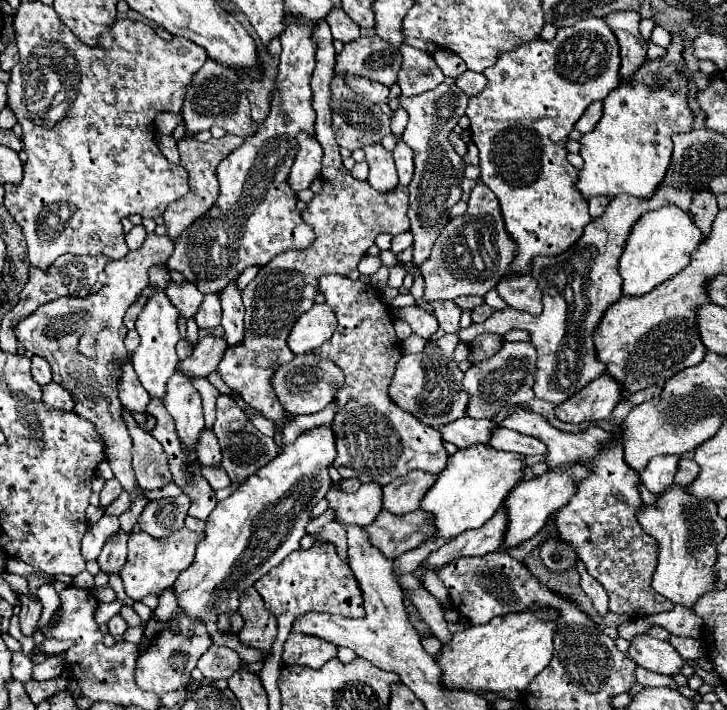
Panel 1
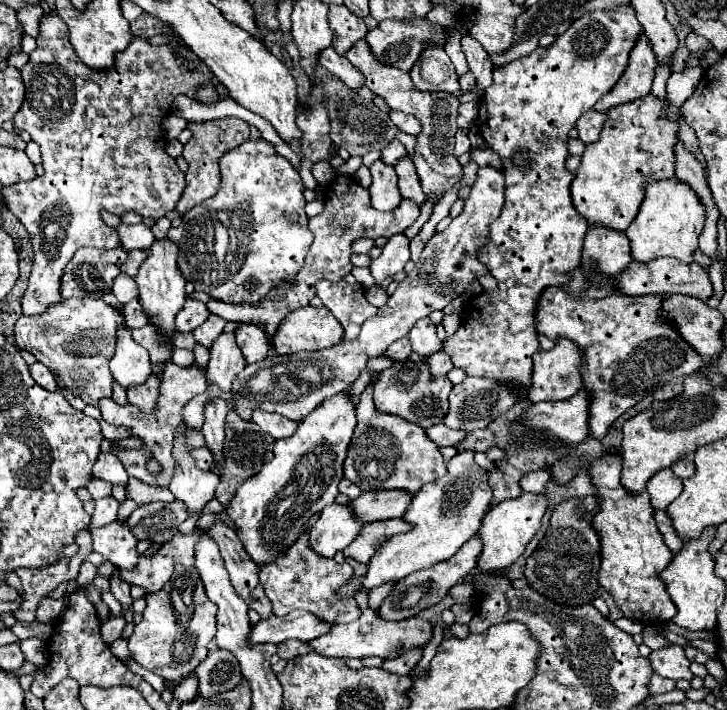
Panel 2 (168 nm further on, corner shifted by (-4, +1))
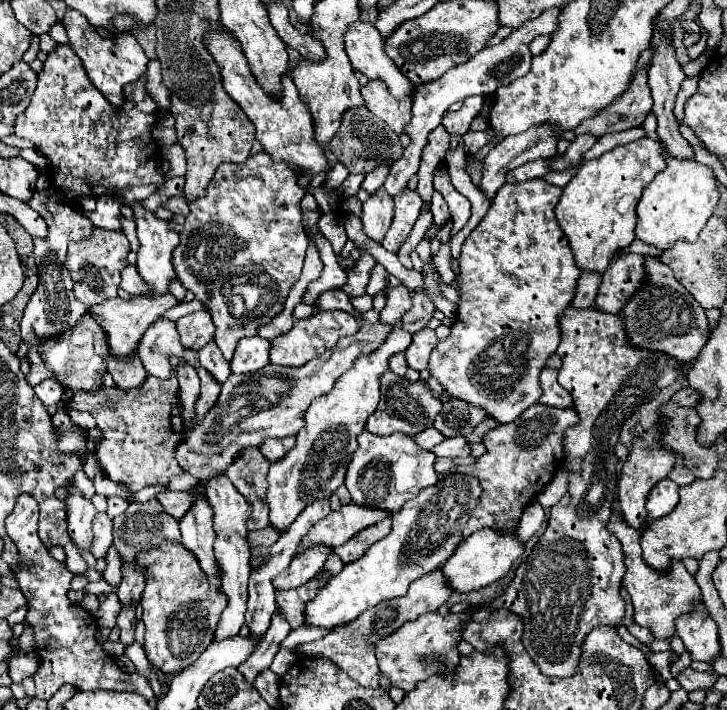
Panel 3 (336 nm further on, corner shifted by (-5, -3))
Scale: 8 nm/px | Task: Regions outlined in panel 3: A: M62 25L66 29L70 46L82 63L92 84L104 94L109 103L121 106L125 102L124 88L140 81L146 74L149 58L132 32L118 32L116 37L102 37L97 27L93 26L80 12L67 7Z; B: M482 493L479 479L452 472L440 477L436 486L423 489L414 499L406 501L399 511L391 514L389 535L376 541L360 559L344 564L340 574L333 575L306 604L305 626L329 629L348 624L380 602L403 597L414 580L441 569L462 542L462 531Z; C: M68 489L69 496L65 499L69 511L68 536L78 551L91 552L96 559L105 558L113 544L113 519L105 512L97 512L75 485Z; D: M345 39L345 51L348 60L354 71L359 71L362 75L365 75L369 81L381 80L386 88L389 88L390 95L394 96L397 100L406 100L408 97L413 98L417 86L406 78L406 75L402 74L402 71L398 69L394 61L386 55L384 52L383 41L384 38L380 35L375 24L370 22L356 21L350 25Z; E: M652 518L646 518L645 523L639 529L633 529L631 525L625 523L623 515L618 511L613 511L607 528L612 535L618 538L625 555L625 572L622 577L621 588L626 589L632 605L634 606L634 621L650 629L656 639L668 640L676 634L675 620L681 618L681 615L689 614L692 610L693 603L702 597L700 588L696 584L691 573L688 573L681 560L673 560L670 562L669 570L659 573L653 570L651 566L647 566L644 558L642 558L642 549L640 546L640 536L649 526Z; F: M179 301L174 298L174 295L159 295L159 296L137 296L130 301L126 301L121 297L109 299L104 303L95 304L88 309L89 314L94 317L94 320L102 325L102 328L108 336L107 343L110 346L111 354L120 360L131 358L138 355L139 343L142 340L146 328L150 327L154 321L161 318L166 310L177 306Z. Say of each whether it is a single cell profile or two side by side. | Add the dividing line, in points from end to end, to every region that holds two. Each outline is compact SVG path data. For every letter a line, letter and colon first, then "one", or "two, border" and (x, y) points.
A: one
B: one
C: two, border (97, 512), (92, 519), (90, 551)
D: one
E: one
F: one

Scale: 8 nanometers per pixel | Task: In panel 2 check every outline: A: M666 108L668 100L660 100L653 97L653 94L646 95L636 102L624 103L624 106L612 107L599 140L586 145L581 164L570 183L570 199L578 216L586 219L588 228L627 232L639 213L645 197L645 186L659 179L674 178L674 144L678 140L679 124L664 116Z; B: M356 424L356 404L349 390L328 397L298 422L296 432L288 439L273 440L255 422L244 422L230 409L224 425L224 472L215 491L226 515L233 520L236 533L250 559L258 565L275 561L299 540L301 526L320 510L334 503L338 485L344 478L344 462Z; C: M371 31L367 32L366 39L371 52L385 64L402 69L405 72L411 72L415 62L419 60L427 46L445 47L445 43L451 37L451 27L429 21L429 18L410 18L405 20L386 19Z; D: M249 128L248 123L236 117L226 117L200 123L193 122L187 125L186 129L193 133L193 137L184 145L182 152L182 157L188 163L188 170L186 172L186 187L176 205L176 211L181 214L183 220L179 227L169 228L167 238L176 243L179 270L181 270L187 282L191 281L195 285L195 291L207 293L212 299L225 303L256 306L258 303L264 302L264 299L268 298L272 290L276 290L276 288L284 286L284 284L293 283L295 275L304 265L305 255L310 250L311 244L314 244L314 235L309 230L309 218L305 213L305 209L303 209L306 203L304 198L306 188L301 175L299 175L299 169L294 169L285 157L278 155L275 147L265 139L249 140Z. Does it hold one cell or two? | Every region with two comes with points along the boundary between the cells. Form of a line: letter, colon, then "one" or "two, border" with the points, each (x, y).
A: one
B: two, border (275, 440), (272, 447), (273, 456), (236, 489), (233, 498), (225, 508)
C: one
D: two, border (248, 140), (229, 150), (217, 162), (218, 190), (181, 215)

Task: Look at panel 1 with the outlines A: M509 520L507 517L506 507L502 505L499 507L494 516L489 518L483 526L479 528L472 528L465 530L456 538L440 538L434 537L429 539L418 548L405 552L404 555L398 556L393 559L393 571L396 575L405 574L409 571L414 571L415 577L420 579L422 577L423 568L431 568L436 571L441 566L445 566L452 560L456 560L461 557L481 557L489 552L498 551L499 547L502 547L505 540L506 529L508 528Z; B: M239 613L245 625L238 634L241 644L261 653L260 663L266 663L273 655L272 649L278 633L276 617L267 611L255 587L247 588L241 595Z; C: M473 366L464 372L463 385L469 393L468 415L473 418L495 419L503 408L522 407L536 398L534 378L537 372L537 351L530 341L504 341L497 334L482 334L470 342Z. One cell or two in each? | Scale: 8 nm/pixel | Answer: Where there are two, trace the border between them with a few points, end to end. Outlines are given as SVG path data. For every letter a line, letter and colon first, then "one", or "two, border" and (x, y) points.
A: two, border (452, 539), (433, 551), (413, 570)
B: one
C: two, border (503, 340), (495, 352), (473, 365)

